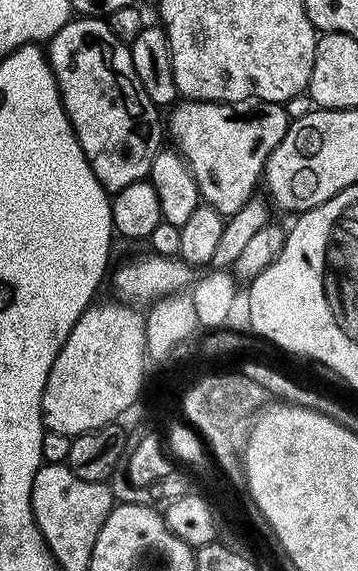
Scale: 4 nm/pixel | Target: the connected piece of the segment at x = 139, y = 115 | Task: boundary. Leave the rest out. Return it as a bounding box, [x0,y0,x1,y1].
[47,18,163,194]

